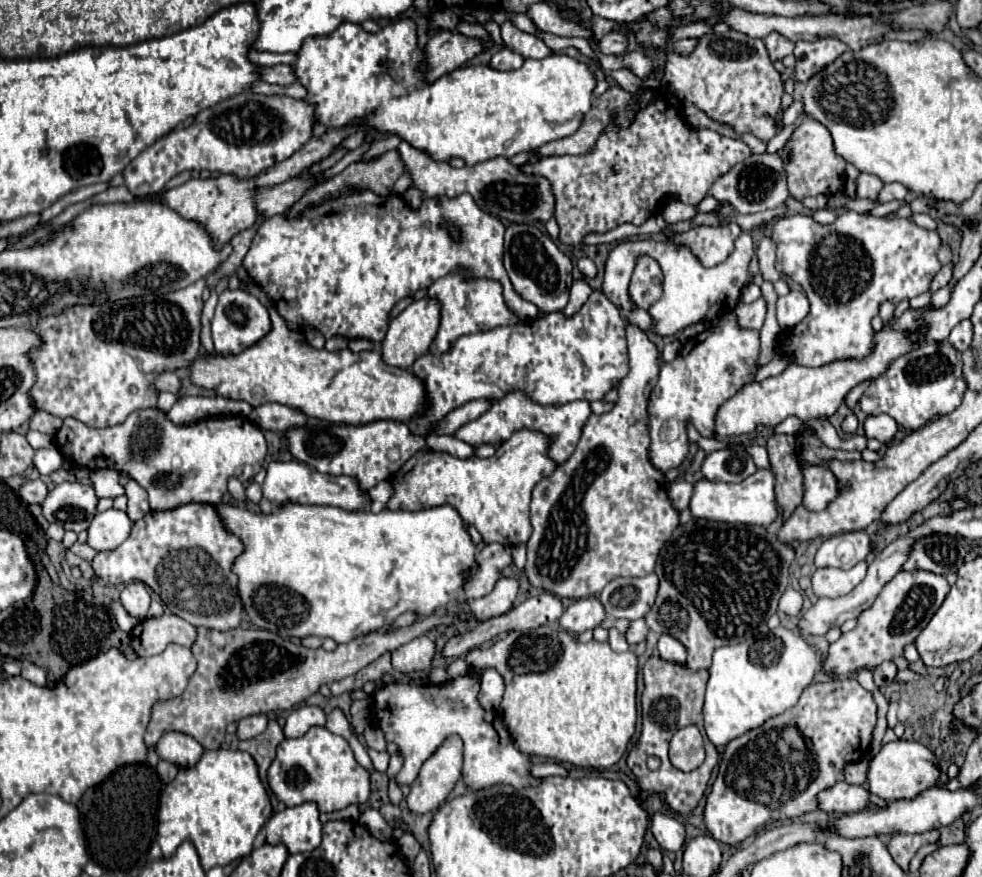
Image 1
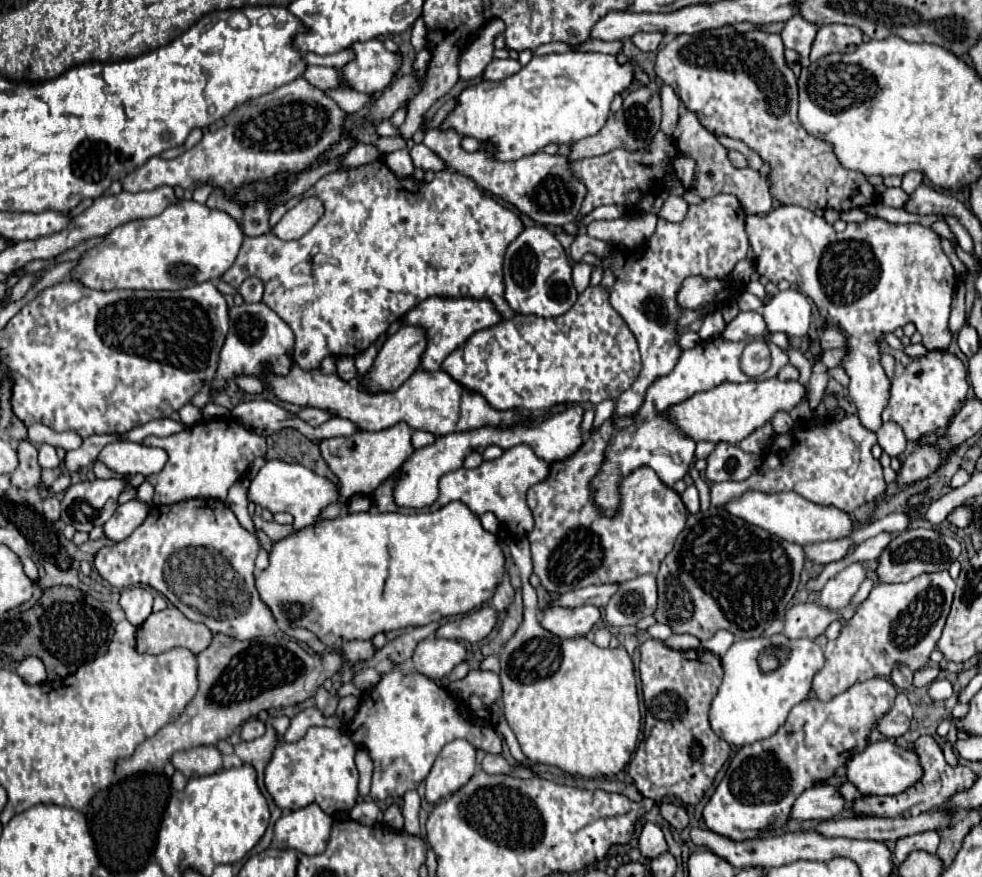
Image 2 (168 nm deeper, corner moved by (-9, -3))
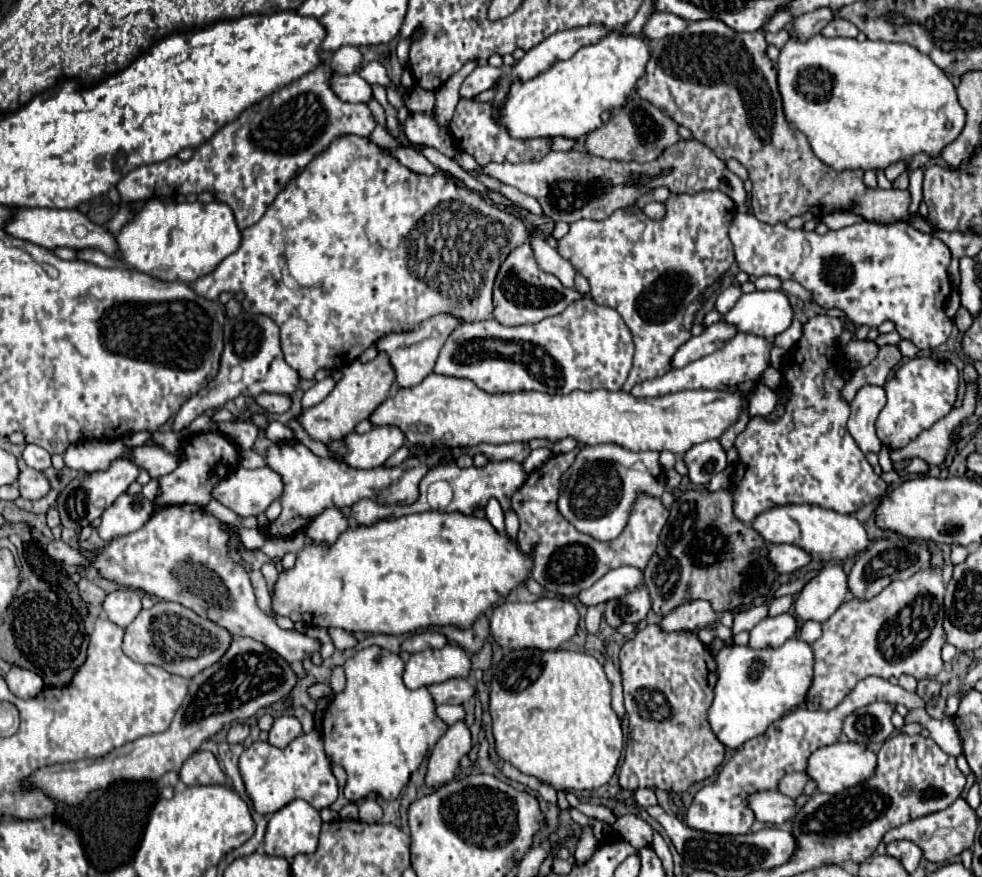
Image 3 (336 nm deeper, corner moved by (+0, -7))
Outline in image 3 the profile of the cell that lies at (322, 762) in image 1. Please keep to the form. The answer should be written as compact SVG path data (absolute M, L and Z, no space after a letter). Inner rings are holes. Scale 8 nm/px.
M318 730L300 734L286 748L276 748L268 742L254 742L240 756L240 774L246 792L254 802L254 810L264 816L272 816L278 808L284 808L296 798L306 800L316 810L328 808L338 798L338 780L332 772L332 760L326 756L322 734Z

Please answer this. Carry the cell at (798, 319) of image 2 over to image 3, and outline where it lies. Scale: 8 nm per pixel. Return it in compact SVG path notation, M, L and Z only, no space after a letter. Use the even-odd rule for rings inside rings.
M754 290L752 294L742 294L740 300L736 302L736 306L726 316L722 316L716 310L708 312L704 316L702 324L704 324L704 328L708 328L710 324L720 322L720 320L724 320L728 324L734 324L740 332L750 332L750 334L762 336L766 340L774 340L774 336L778 336L778 334L782 334L784 330L790 328L790 324L794 320L794 310L792 310L792 306L788 302L788 296L784 292L780 292L780 290L774 290L774 292L758 292L758 290Z

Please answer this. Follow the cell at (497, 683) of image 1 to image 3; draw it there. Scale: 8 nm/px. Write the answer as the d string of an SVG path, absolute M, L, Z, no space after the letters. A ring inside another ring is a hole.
M468 678L446 680L446 684L434 684L434 688L428 690L436 704L466 704L476 692L474 682Z

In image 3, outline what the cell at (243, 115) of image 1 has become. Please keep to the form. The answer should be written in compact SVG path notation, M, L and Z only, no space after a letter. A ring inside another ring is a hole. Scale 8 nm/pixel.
M320 64L286 88L266 96L262 102L246 108L236 120L228 122L210 140L200 144L188 162L170 158L164 162L140 166L118 182L120 200L124 204L160 198L166 194L200 194L212 192L214 200L228 204L236 216L240 230L258 222L274 196L290 184L318 154L322 154L336 138L346 134L370 136L376 122L366 104L342 102L328 86L328 70Z

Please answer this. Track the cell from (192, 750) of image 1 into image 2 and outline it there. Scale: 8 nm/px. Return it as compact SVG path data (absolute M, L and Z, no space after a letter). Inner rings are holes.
M197 746L185 752L177 752L171 762L185 778L215 774L223 768L221 752L217 746Z

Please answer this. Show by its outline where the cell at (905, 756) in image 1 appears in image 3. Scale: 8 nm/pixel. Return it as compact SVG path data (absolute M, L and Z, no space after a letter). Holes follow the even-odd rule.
M836 742L832 746L824 746L818 748L812 756L810 756L810 764L808 764L808 776L814 778L818 782L818 790L826 792L826 794L838 794L846 788L858 786L864 780L874 776L876 770L876 754L872 750L868 750L862 744L854 744L854 742Z

